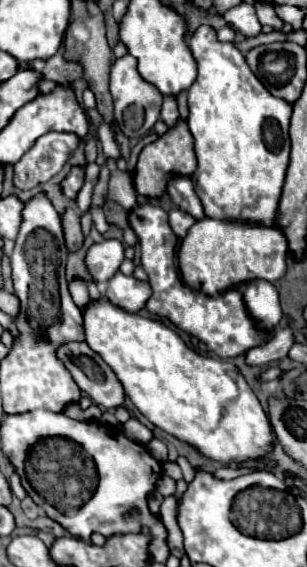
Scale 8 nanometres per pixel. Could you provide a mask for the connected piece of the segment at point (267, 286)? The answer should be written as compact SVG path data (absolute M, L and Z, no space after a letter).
M251 280L243 298L249 308L249 314L257 320L257 324L265 330L275 330L283 316L277 288L267 280Z

